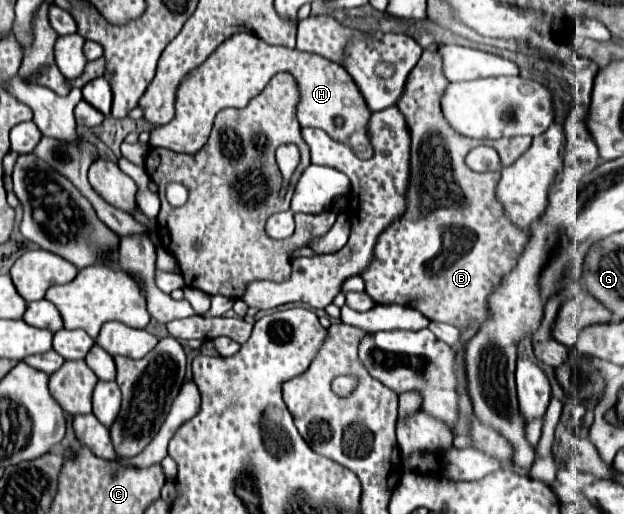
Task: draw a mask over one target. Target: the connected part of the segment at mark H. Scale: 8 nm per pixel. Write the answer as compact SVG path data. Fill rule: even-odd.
M239 33L231 37L231 41L219 45L219 49L207 59L207 63L203 63L187 77L187 81L183 81L177 93L175 119L167 125L153 129L149 145L167 147L171 151L181 153L197 153L207 143L215 115L221 109L243 109L251 101L251 73L279 71L287 71L299 81L301 101L297 105L297 119L303 127L319 127L327 131L333 139L349 143L361 159L373 157L373 145L367 135L371 111L367 109L367 103L359 93L359 87L355 85L355 81L351 81L351 75L339 63L333 63L321 55L267 45L265 41L259 41L259 37L253 37L249 33ZM337 117L343 119L343 125L335 123Z

